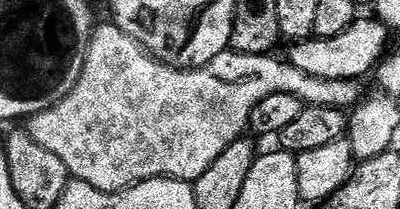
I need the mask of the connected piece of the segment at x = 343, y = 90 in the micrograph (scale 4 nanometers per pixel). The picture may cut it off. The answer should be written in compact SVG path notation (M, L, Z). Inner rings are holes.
M107 21L107 23L99 22L95 26L94 33L91 35L90 42L84 52L82 76L80 77L80 81L76 81L72 93L68 97L64 97L56 105L52 105L52 109L44 109L40 113L30 116L28 122L25 124L24 130L32 137L32 141L36 141L36 145L44 145L44 149L48 149L48 153L56 153L56 157L60 157L60 161L64 161L64 165L70 170L71 176L74 179L84 181L88 185L95 187L98 191L113 193L127 190L134 187L137 183L143 183L149 179L184 179L195 181L205 173L205 170L233 142L243 138L244 132L250 126L252 109L256 109L256 105L260 105L260 101L264 101L264 97L268 97L272 93L292 93L292 97L302 100L303 104L311 107L340 107L343 109L357 107L364 98L364 90L362 91L361 87L363 84L357 79L321 79L320 77L312 77L308 73L300 73L300 69L293 67L285 58L274 58L275 56L273 54L245 55L239 51L227 49L221 51L208 65L194 67L191 71L180 71L177 67L170 67L167 63L158 62L137 41L132 37L128 37L128 33L121 31L117 23L113 21Z

